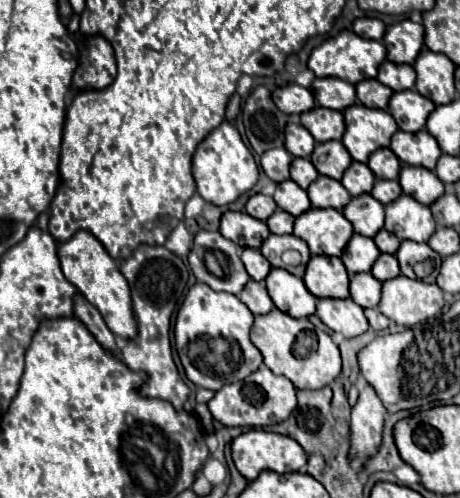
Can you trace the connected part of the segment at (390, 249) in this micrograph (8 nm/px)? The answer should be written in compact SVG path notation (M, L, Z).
M380 230L374 236L374 242L380 248L380 252L386 252L386 254L396 254L396 248L400 248L400 240L388 230Z

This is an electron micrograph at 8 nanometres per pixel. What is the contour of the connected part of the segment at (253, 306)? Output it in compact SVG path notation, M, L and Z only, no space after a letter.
M250 280L244 290L240 292L238 296L254 316L260 316L260 314L268 314L274 304L272 304L272 298L268 296L268 290L266 290L266 284L264 282L256 282L256 280Z

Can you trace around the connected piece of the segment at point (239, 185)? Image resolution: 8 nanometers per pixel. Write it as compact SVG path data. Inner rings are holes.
M226 120L198 144L192 160L192 174L198 194L214 206L226 206L236 202L258 182L258 166L254 162L254 156L244 146L238 130Z

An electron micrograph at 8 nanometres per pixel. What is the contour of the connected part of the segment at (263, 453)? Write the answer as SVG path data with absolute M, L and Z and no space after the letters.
M250 430L250 432L240 434L238 438L234 438L232 440L232 458L234 458L234 464L236 464L238 472L248 482L256 480L256 476L262 470L272 470L272 472L278 472L278 474L298 472L308 462L308 456L306 456L304 448L296 440L292 440L290 436L282 436L282 434L274 434L274 432L264 432L264 430Z

